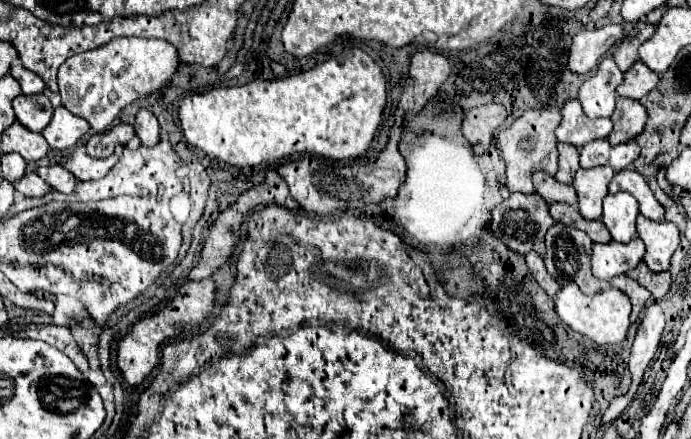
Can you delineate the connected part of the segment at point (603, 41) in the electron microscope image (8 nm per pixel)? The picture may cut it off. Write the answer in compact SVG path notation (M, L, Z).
M611 24L597 30L581 30L573 38L567 66L575 74L587 74L597 66L597 60L607 54L623 38L623 26Z

